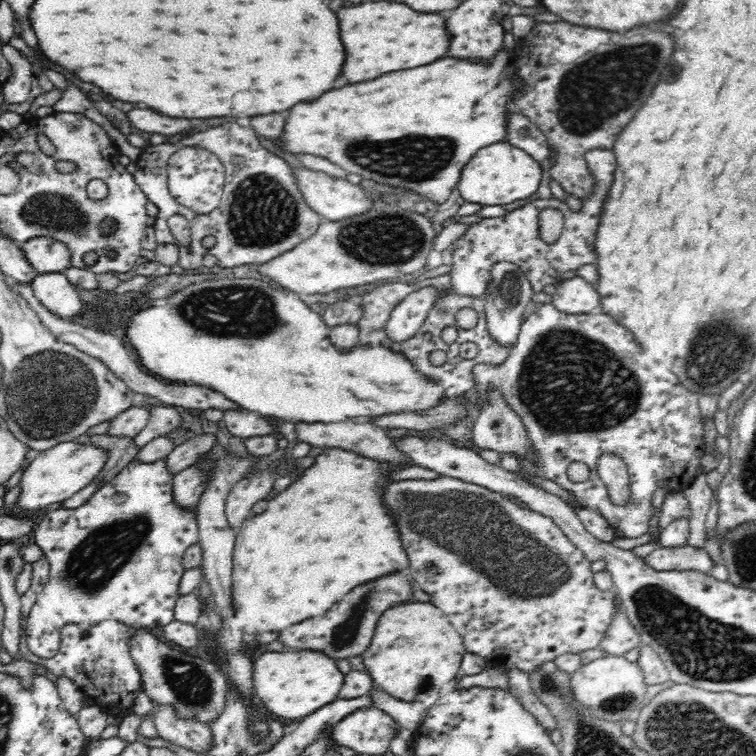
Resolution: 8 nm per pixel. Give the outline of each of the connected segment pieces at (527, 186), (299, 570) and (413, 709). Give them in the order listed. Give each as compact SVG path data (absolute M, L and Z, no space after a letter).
M508 141L492 144L477 151L472 160L464 166L457 183L466 203L476 202L484 206L506 205L534 195L542 180L542 168L528 151Z
M326 448L316 456L314 464L310 468L306 468L302 472L302 476L284 492L280 492L278 496L267 500L266 512L262 512L256 518L250 518L244 521L240 528L237 529L236 543L235 543L235 564L233 565L233 591L234 602L237 613L238 623L244 626L244 632L264 632L274 631L280 632L286 626L292 626L296 622L303 622L312 619L312 616L324 616L332 604L340 602L344 598L344 594L352 592L356 586L362 586L366 582L378 580L382 576L390 576L390 574L398 574L398 572L408 572L411 568L410 560L407 551L402 546L402 538L398 532L398 522L394 518L394 514L390 512L390 508L384 504L384 490L386 486L394 484L392 474L394 472L402 472L412 468L410 463L390 463L390 461L382 461L382 459L366 457L366 455L356 454L351 450L344 450L342 448Z
M379 688L368 694L374 697L376 707L386 711L406 735L417 730L431 707L422 701L404 701L384 691L381 692Z

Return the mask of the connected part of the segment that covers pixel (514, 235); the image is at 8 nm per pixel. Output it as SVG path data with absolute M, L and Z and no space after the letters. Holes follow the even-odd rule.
M592 149L585 153L585 159L588 163L588 169L594 173L598 179L595 194L586 201L582 201L582 210L574 212L565 202L558 199L540 199L532 201L515 211L506 213L502 217L484 218L479 222L470 225L468 232L461 237L459 244L454 247L452 254L451 284L452 294L455 296L484 297L486 289L491 281L491 268L498 262L514 263L522 269L525 275L528 275L534 292L540 292L548 284L557 285L564 280L574 278L578 275L578 268L584 264L596 263L598 261L598 251L596 251L596 234L600 226L600 218L607 204L609 192L614 184L614 172L616 172L616 155L610 150ZM552 208L559 210L564 216L564 226L559 238L552 244L544 242L538 237L537 216L546 210Z

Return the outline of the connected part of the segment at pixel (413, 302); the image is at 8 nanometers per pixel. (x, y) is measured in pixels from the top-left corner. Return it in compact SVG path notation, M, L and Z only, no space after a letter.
M434 286L422 287L411 292L394 310L386 322L386 333L395 342L404 342L414 336L421 328L424 320L428 318L428 314L434 310L431 306L430 291Z

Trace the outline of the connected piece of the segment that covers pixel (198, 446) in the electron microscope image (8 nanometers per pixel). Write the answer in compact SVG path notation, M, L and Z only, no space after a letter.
M214 432L191 434L189 439L176 446L166 456L166 462L168 462L170 471L176 474L198 463L200 458L208 454L216 444L218 444L218 434L214 434Z

